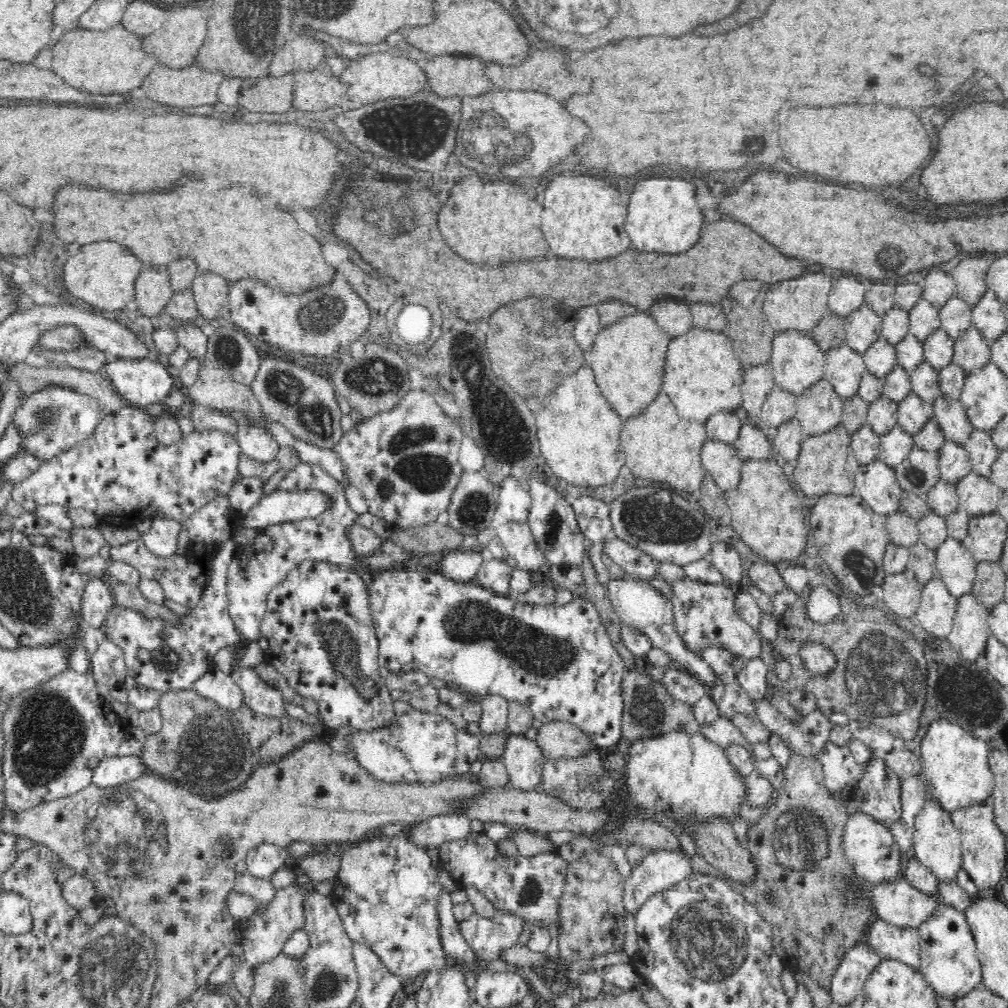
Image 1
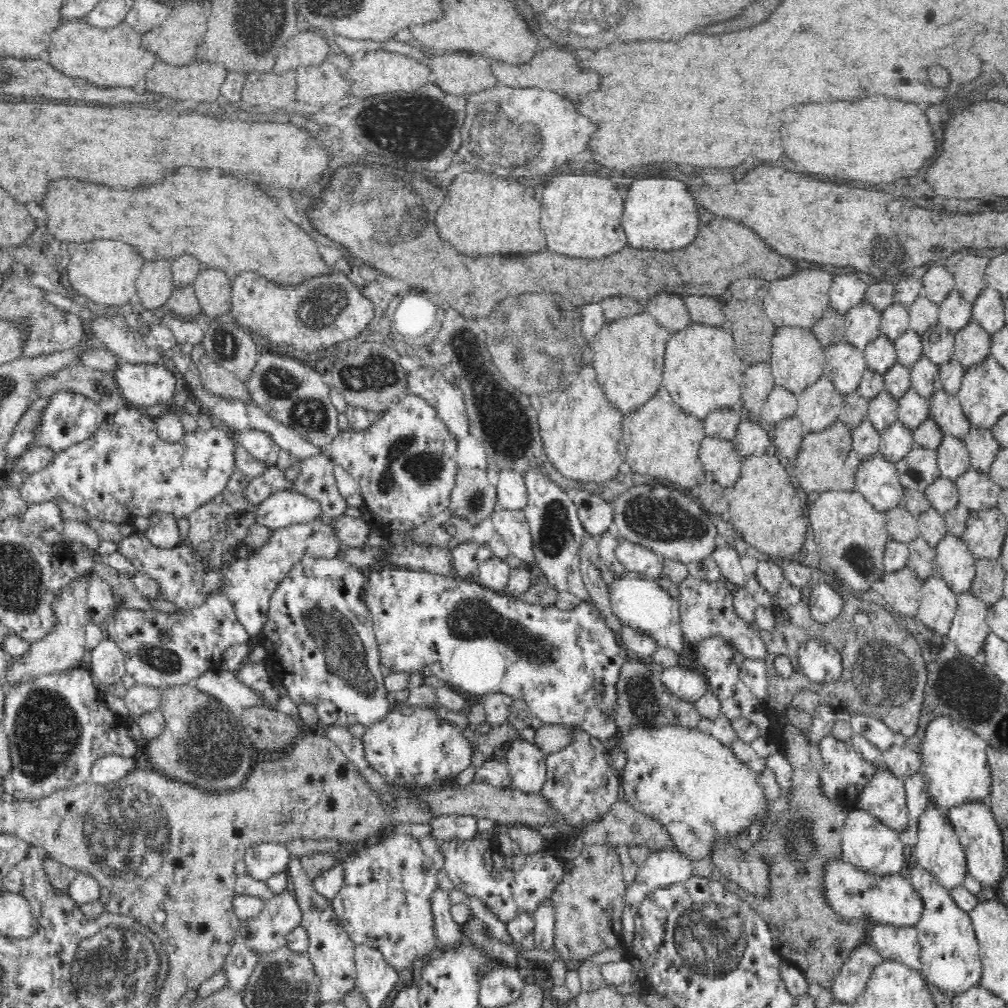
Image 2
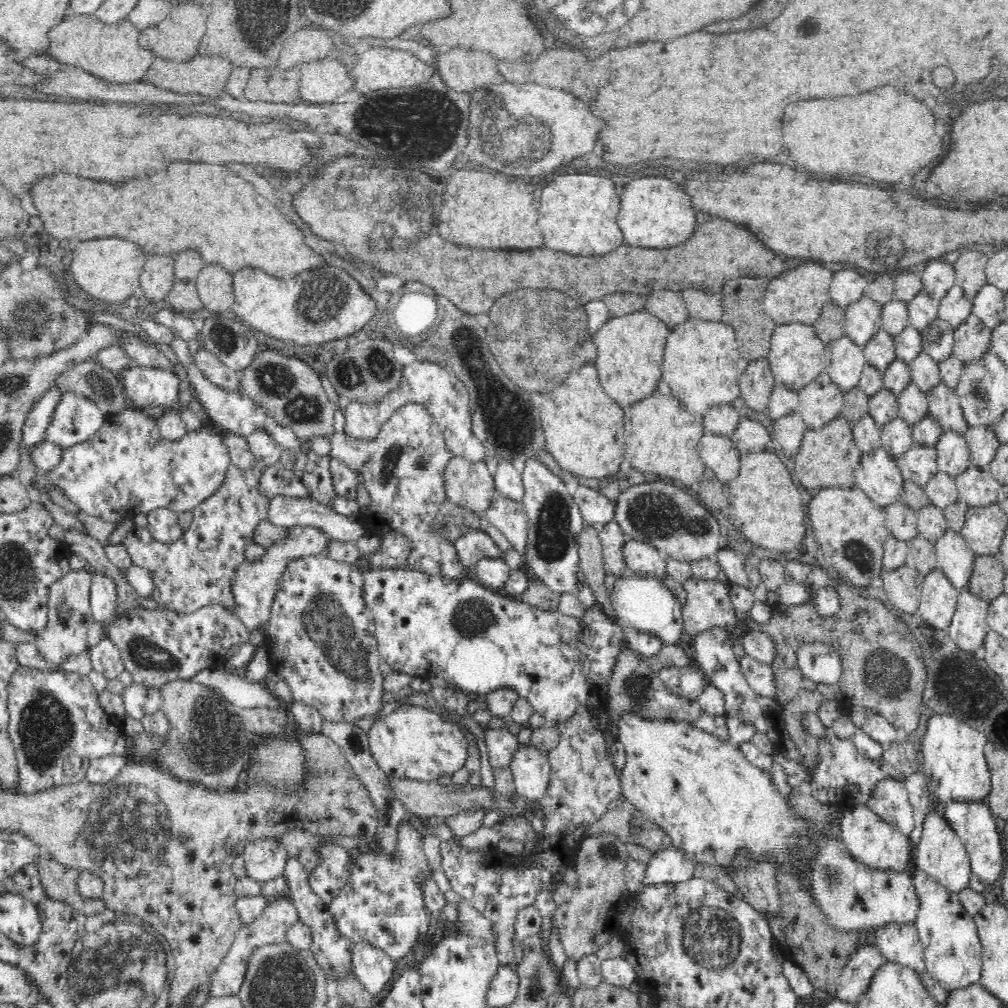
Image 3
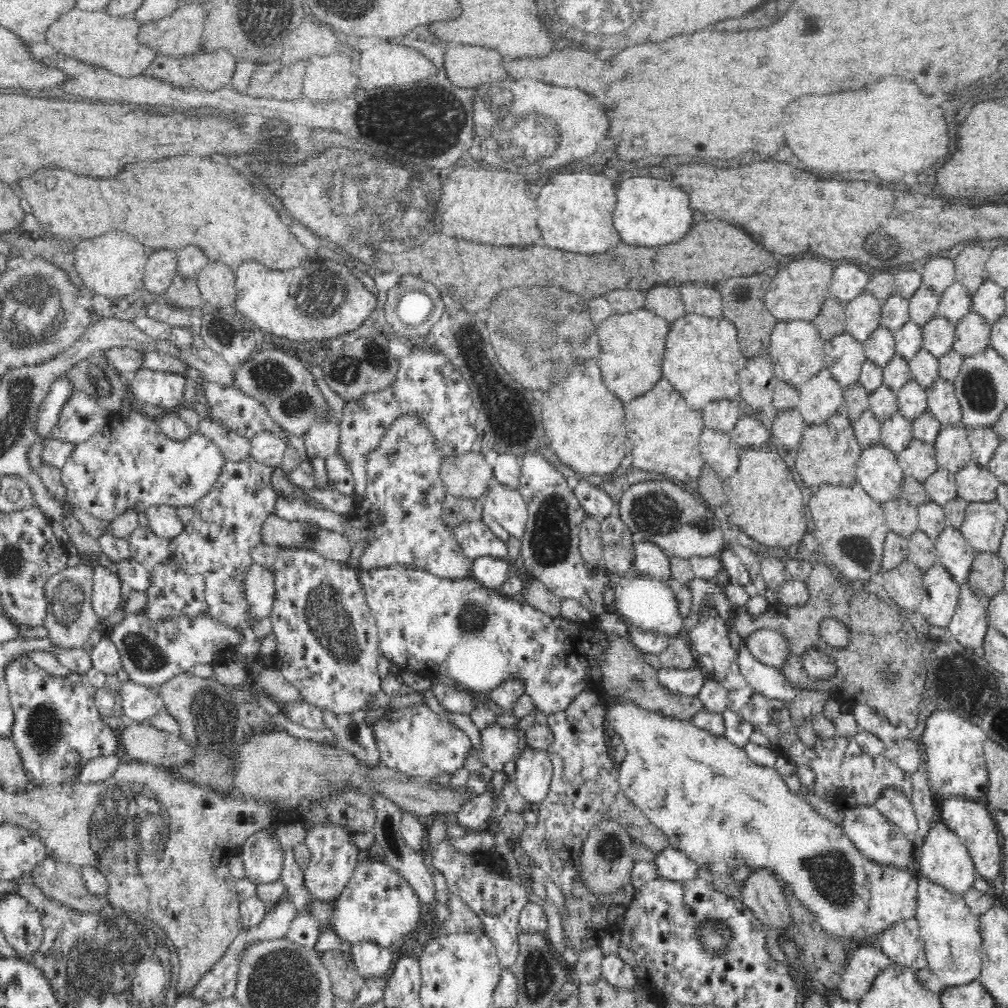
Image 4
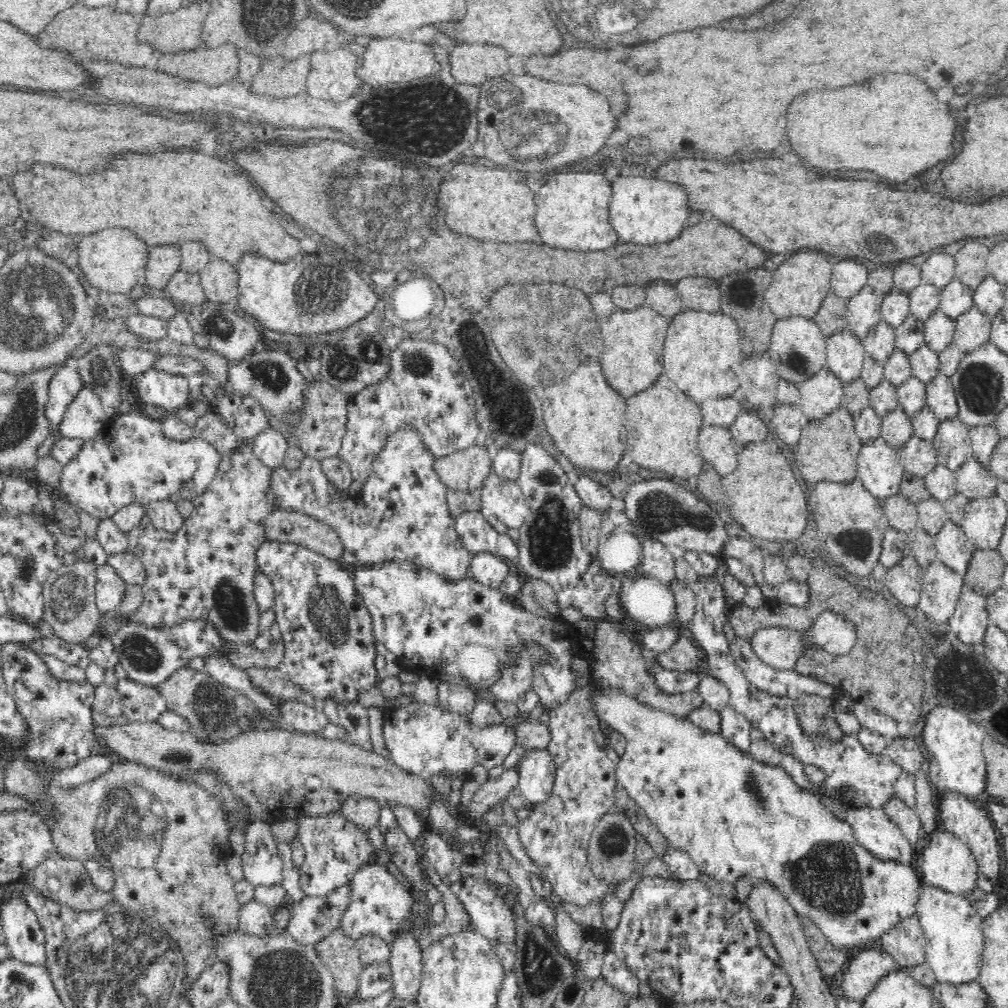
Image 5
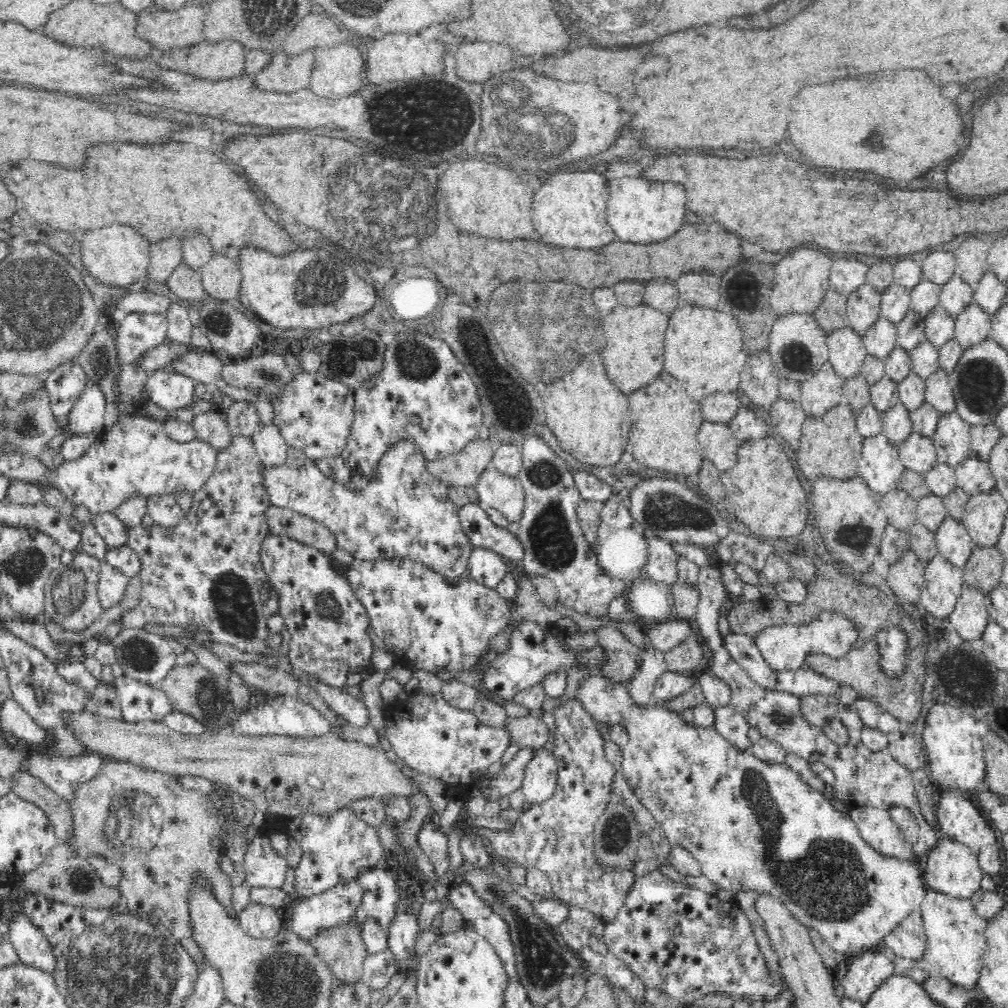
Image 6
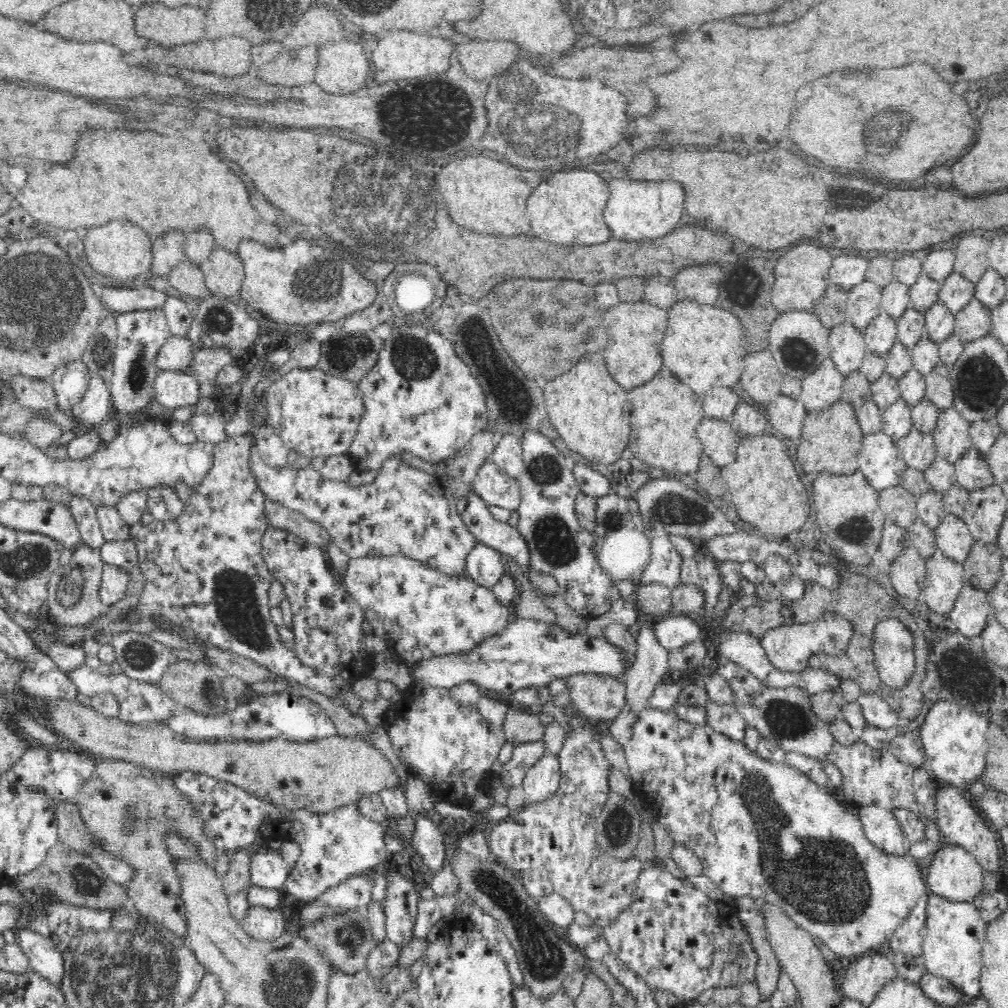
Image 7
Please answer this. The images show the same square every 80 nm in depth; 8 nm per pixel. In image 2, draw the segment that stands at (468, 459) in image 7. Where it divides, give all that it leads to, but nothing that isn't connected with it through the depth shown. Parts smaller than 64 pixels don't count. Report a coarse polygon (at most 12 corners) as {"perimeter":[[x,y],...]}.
{"perimeter":[[458,464],[449,507],[475,526],[498,507],[487,471]]}

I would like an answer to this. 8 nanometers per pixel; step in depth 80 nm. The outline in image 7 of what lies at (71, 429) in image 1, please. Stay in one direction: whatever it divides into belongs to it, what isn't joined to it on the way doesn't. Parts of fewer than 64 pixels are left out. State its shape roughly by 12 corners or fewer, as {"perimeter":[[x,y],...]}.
{"perimeter":[[92,374],[72,413],[87,430],[112,412],[107,380]]}

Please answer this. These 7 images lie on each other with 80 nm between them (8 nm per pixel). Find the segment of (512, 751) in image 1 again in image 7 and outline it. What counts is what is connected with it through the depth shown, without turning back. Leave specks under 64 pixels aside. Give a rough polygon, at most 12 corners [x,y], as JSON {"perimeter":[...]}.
{"perimeter":[[546,752],[525,774],[528,804],[546,802],[562,778],[557,755]]}

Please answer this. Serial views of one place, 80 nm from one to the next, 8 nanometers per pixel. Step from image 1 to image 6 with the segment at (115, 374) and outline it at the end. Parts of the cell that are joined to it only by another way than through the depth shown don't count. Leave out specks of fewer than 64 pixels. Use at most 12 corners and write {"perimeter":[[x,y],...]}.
{"perimeter":[[170,369],[150,373],[146,393],[172,412],[194,402],[194,380]]}

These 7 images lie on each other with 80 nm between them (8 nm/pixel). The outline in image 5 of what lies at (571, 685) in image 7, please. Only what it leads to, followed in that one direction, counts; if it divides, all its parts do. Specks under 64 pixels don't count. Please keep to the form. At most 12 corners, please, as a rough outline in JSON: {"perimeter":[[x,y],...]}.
{"perimeter":[[592,680],[617,781],[702,874],[870,948],[924,884],[780,765]]}

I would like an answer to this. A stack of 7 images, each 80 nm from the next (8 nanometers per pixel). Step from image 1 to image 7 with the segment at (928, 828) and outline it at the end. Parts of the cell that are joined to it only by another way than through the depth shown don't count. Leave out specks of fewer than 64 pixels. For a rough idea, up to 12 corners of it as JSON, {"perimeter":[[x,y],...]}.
{"perimeter":[[947,843],[927,860],[930,894],[973,903],[983,869]]}

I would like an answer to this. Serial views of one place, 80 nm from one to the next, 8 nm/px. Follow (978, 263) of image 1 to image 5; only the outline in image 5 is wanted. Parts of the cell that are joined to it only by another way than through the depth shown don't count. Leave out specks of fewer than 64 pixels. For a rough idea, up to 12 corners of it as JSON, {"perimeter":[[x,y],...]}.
{"perimeter":[[968,240],[955,254],[955,278],[975,289],[989,274],[988,248]]}

